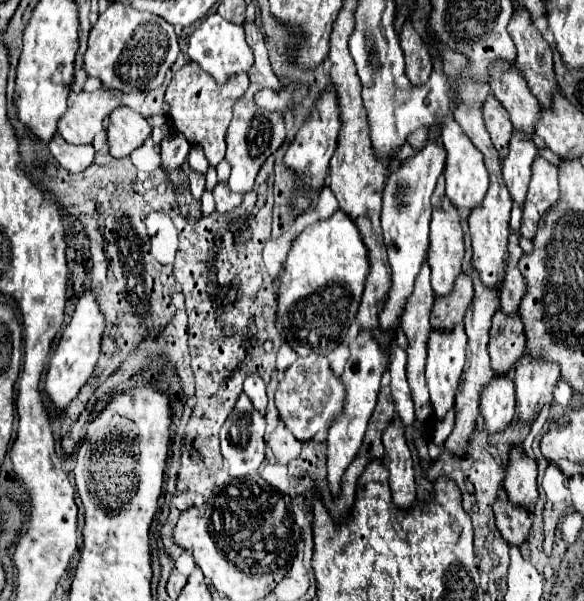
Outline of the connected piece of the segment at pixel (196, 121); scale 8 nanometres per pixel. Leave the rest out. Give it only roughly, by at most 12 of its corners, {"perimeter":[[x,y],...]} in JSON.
{"perimeter":[[196,62],[166,90],[170,120],[212,166],[226,152],[234,102],[248,76],[224,86]]}

